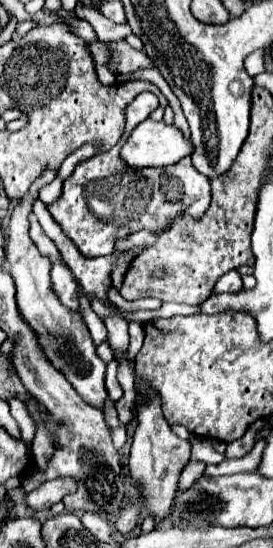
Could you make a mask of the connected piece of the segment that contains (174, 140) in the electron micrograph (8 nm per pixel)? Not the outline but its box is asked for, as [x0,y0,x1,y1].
[121,119,193,167]

